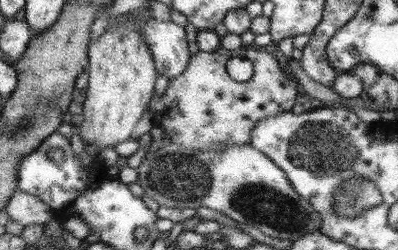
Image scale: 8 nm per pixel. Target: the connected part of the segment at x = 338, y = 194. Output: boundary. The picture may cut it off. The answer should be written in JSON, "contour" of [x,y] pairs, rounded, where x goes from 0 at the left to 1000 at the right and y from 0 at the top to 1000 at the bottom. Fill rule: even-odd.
{"contour":[[[879,720],[857,728],[857,744],[837,776],[837,844],[847,860],[887,868],[912,840],[950,828],[957,808],[955,772],[937,728]]]}

